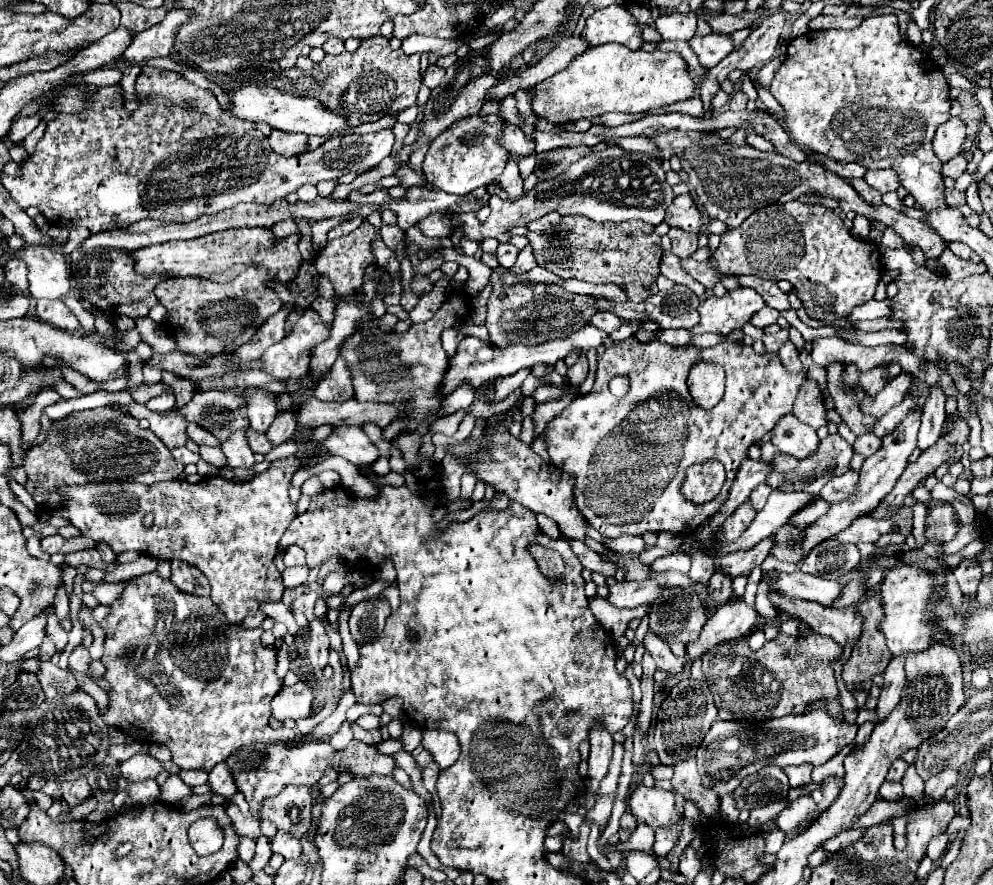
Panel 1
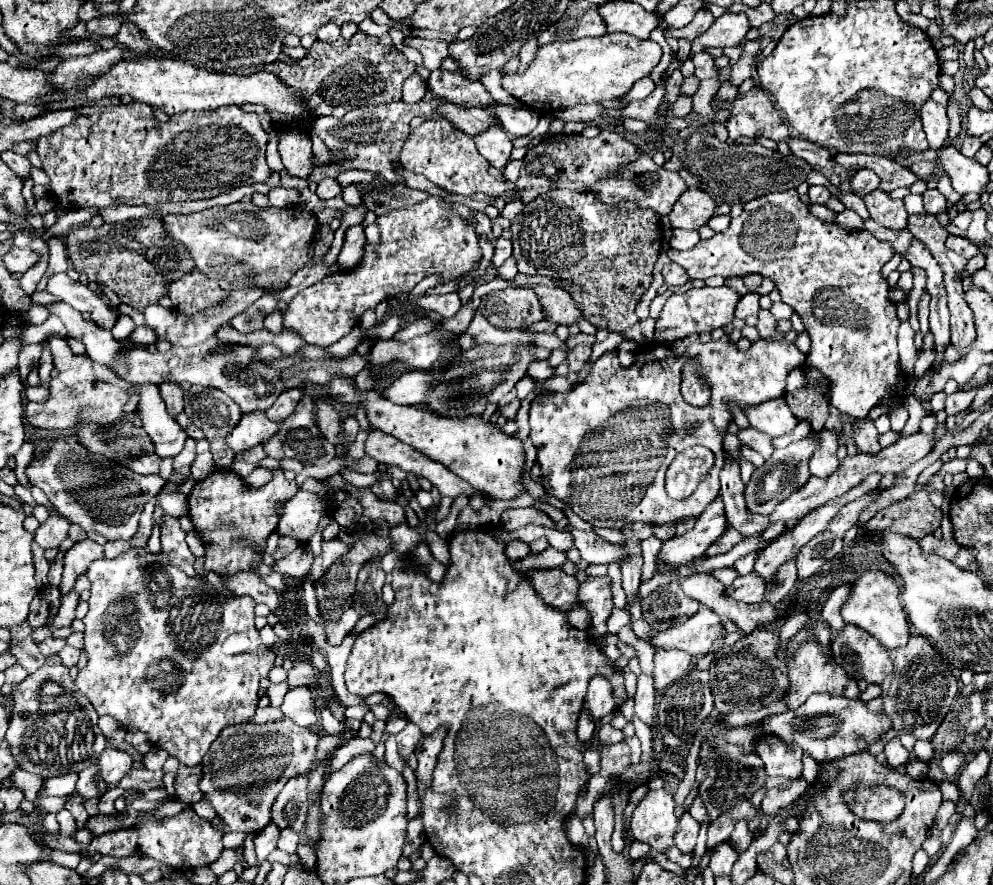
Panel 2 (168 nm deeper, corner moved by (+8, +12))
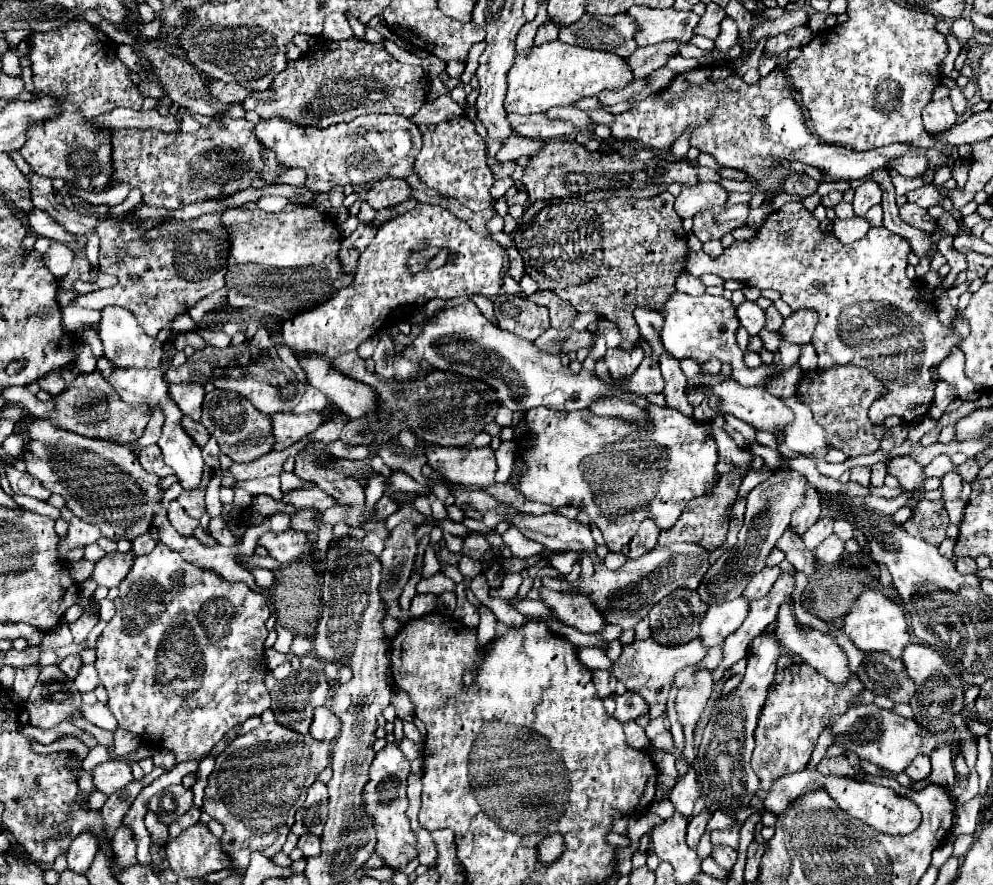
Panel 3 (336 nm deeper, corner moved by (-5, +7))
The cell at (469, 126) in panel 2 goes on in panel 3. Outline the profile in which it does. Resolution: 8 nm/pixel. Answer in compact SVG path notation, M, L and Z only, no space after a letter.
M439 97L431 103L425 103L419 109L419 113L413 115L413 121L417 121L417 125L421 125L421 123L437 125L441 121L451 121L459 115L463 115L463 109L451 97Z

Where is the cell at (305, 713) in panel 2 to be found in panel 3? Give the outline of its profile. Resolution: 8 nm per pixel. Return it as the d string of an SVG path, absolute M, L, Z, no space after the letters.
M317 707L315 715L313 715L313 723L309 727L309 733L315 739L335 739L337 733L341 731L341 721L335 717L335 713L331 713L327 707Z

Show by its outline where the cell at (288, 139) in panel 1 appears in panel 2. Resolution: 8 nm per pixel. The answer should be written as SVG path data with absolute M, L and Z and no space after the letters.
M284 132L278 144L282 162L290 176L306 178L312 170L312 142L304 132Z

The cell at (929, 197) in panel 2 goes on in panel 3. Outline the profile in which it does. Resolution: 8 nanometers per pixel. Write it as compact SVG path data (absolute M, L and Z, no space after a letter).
M925 185L921 189L915 189L915 191L909 191L907 193L907 201L911 203L921 203L923 207L931 207L931 205L937 205L941 203L945 197L937 191L937 187L933 185Z

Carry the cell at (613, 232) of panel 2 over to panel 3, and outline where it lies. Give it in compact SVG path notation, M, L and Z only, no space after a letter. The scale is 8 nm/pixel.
M661 193L655 195L653 199L623 199L623 197L611 197L605 201L573 201L573 199L557 199L557 201L537 201L533 205L527 207L527 211L517 219L517 229L513 233L515 237L515 247L519 249L523 261L525 261L525 271L537 281L539 289L551 289L555 291L561 299L571 301L573 307L579 313L595 313L601 319L607 319L611 323L615 323L619 327L619 333L623 337L621 349L629 351L633 349L633 345L637 345L639 339L639 329L637 323L633 319L633 311L635 309L661 309L665 305L665 301L669 301L669 297L675 293L675 279L685 271L685 257L687 257L687 235L681 227L681 217L677 217L675 209L673 209L673 201L675 197L671 193Z

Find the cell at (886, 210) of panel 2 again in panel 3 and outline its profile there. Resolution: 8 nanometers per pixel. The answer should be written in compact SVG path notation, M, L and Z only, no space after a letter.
M905 203L899 207L899 217L903 223L915 227L915 229L921 229L921 231L927 231L927 233L933 233L935 231L935 219L931 219L931 215L927 213L927 209L915 205L915 203Z

